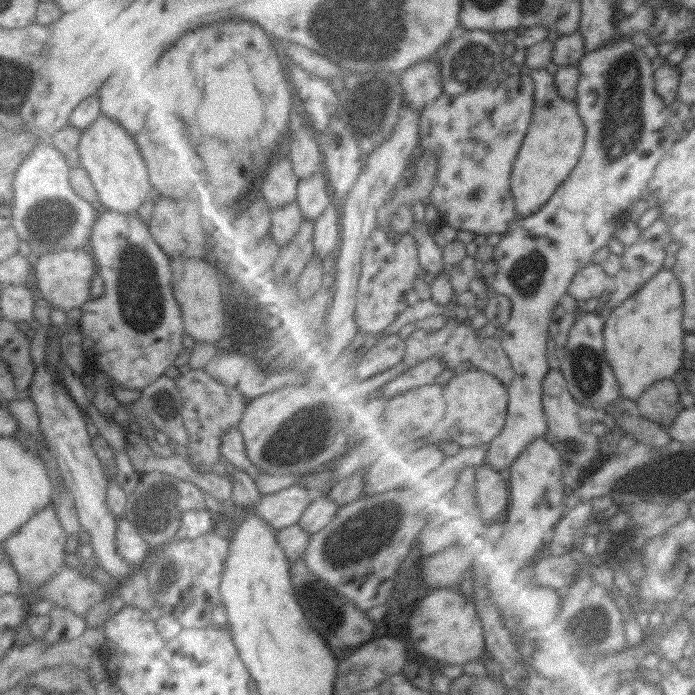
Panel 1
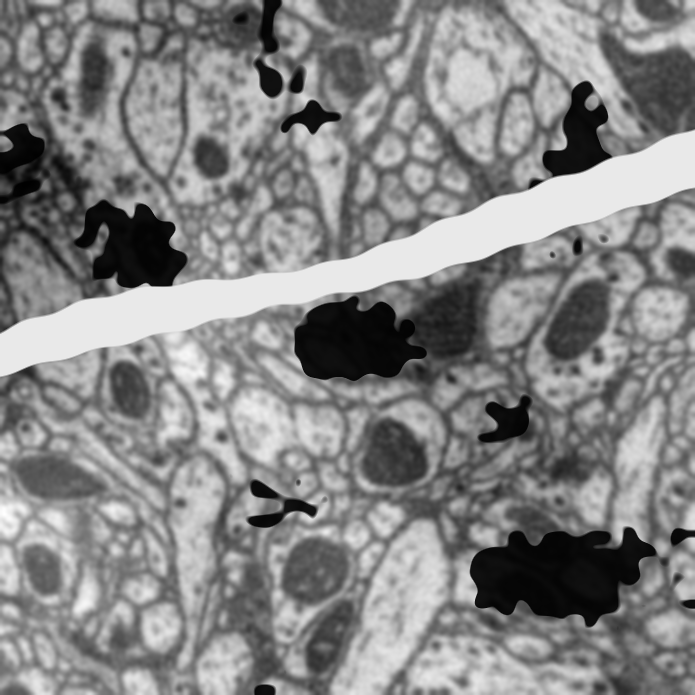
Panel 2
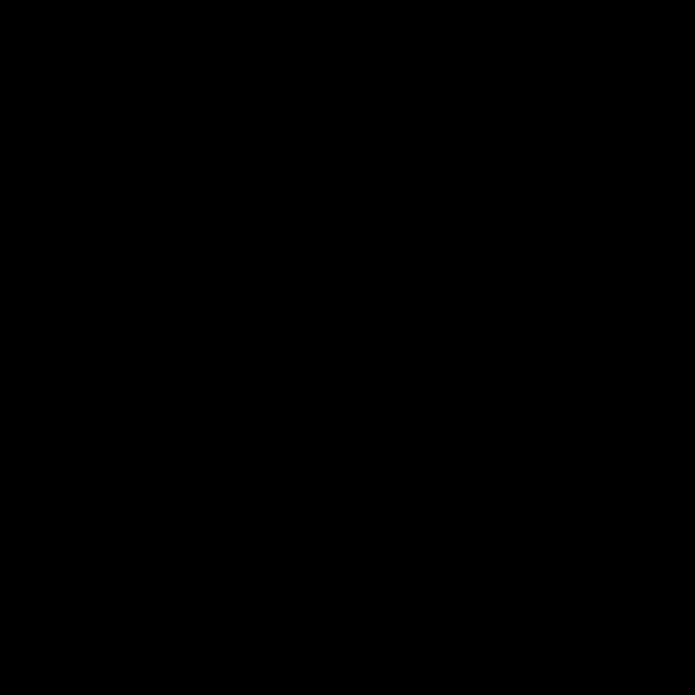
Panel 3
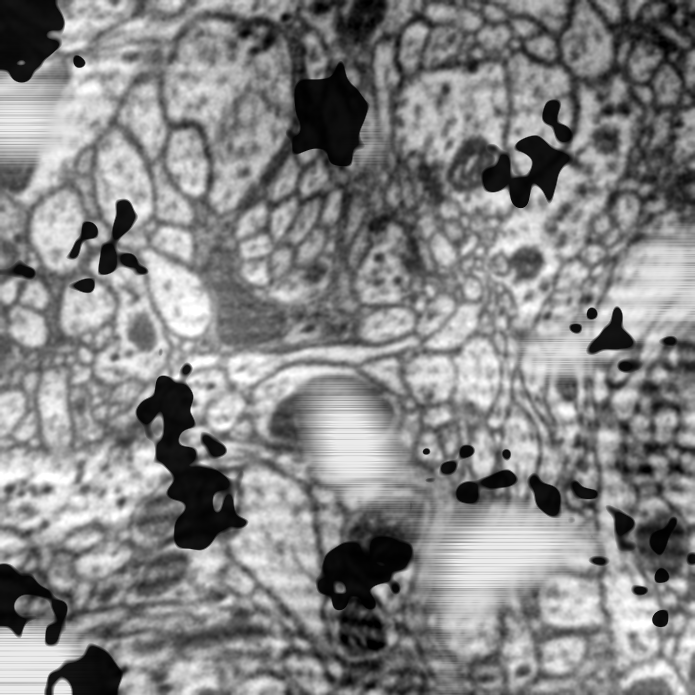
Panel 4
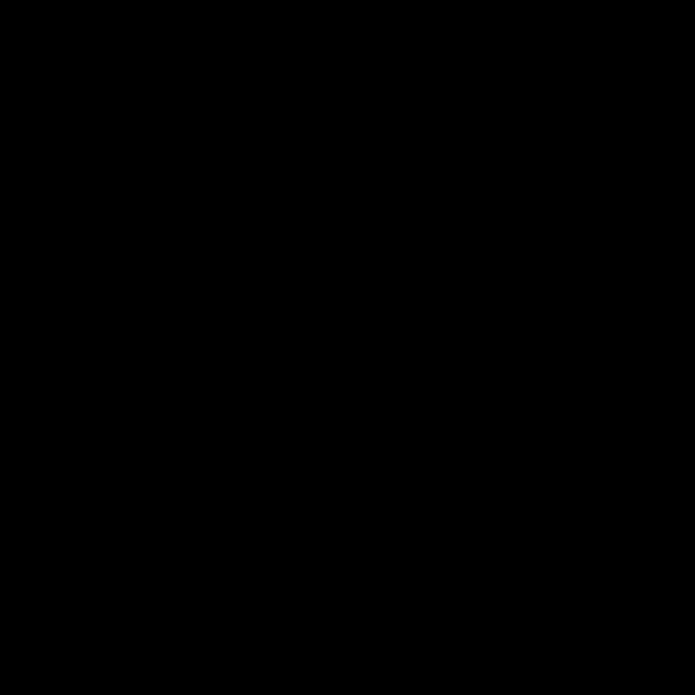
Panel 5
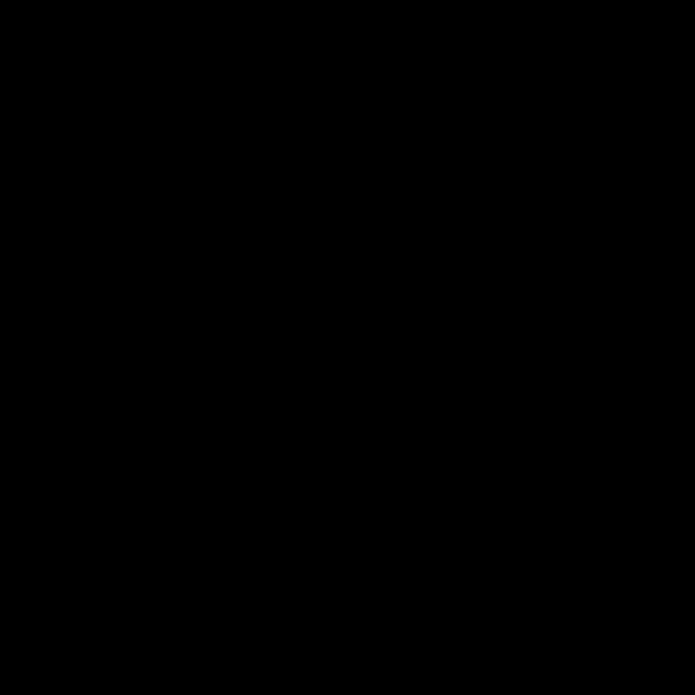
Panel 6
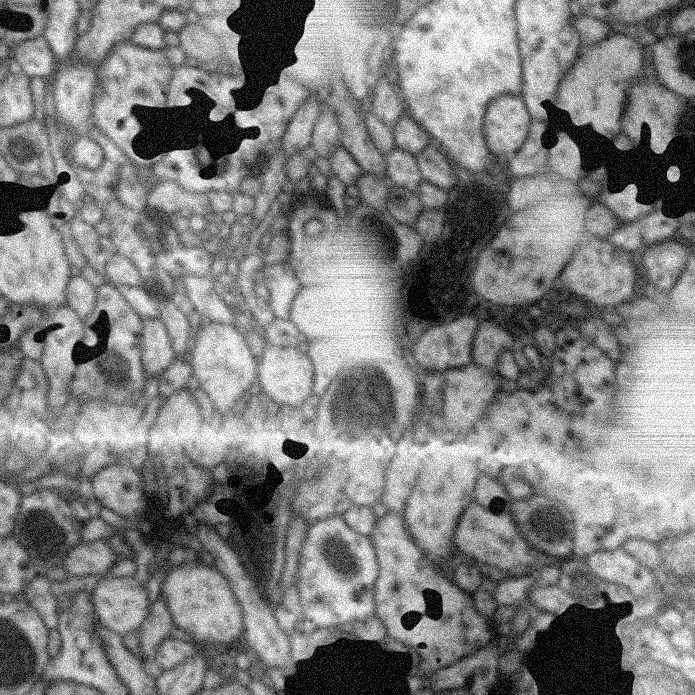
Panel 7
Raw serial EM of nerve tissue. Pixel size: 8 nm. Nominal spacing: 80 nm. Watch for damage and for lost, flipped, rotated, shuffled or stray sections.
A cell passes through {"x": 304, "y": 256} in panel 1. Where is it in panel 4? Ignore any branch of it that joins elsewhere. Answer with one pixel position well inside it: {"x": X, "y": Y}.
{"x": 307, "y": 218}

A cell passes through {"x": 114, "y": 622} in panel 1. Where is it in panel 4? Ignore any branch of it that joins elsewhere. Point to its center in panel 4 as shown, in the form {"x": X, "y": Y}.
{"x": 164, "y": 677}

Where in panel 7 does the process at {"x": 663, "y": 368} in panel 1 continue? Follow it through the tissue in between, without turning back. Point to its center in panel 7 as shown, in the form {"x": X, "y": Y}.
{"x": 24, "y": 257}

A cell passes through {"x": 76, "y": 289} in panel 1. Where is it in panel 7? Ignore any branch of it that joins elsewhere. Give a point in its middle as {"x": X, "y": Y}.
{"x": 604, "y": 274}

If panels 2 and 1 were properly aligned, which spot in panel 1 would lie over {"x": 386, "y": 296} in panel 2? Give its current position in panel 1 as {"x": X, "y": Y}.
{"x": 305, "y": 312}

